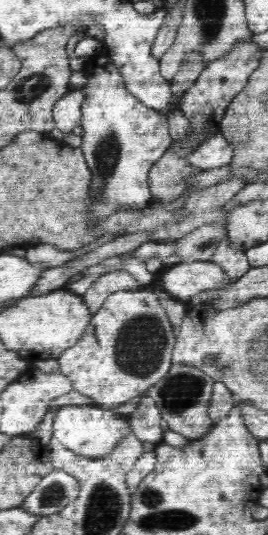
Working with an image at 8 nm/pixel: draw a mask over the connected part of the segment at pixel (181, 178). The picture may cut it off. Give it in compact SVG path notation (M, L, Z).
M168 149L161 159L153 163L147 180L153 197L169 203L181 197L186 189L188 177L199 172L200 169L189 164L187 159L175 155L172 149Z

